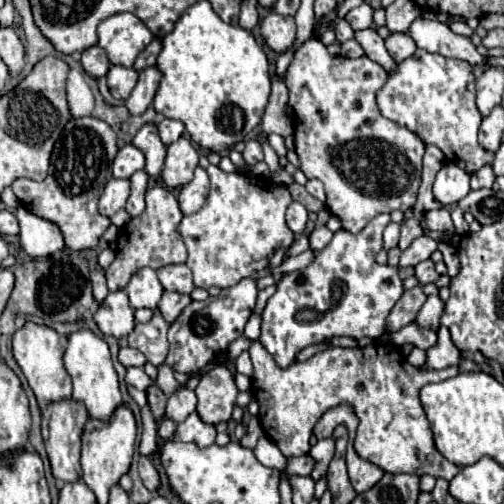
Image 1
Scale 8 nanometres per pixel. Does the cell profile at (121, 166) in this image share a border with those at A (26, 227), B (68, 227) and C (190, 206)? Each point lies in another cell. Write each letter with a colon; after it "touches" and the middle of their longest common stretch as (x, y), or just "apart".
A: apart
B: touches (112, 163)
C: apart

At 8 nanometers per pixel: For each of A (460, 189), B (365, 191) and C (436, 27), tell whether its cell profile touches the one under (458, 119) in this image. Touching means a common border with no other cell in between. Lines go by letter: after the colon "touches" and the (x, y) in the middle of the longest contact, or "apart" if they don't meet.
A: touches (459, 165)
B: touches (390, 118)
C: touches (445, 55)

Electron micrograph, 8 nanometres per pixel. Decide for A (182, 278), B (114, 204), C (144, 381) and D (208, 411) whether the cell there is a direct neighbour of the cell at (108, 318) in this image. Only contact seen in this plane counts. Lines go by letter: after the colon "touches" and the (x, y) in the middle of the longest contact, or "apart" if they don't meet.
A: apart
B: apart
C: apart
D: apart

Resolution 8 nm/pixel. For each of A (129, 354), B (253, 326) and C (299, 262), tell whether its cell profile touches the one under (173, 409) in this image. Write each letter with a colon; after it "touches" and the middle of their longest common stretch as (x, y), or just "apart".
A: apart
B: apart
C: apart

